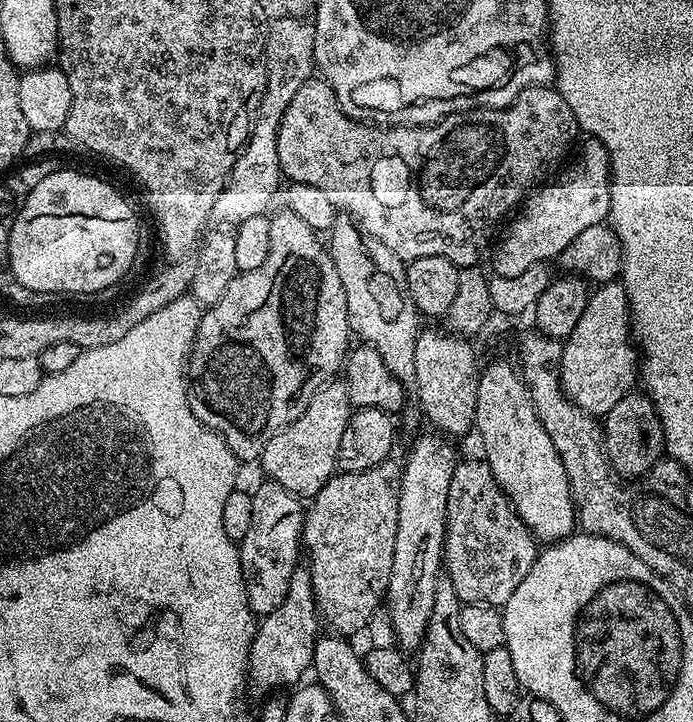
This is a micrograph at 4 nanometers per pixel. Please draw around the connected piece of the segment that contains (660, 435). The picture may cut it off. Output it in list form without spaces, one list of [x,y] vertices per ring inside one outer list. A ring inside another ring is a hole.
[[[643,391],[627,392],[614,407],[602,417],[604,452],[613,473],[620,478],[639,478],[648,475],[662,460],[664,431],[652,400]],[[632,476],[632,477],[624,477]]]

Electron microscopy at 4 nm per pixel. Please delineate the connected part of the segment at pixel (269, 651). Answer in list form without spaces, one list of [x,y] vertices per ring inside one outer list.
[[[298,566],[294,574],[290,574],[290,590],[286,590],[282,606],[275,608],[256,625],[248,655],[247,679],[251,687],[253,684],[258,691],[272,694],[277,690],[284,690],[287,684],[299,685],[305,679],[304,671],[307,673],[312,667],[314,646],[321,631],[319,628],[322,628],[322,621],[316,611],[312,572],[306,566]]]

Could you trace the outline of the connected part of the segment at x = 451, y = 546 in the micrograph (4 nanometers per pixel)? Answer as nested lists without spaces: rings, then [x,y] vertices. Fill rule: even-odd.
[[[461,459],[454,466],[450,478],[446,518],[448,531],[444,533],[442,568],[447,580],[454,586],[458,598],[464,604],[503,606],[510,598],[510,594],[518,590],[518,582],[526,578],[530,566],[534,566],[538,555],[538,541],[532,535],[532,531],[518,518],[507,494],[498,486],[487,460]]]

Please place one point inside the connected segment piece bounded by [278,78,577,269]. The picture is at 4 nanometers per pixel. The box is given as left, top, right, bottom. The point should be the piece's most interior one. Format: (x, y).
(422, 189)

